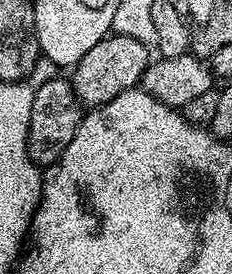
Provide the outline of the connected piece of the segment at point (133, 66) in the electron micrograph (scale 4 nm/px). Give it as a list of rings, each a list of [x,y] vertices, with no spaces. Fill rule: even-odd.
[[[111,32],[101,38],[89,52],[84,52],[84,56],[80,56],[80,60],[72,68],[72,92],[83,107],[93,108],[108,104],[116,100],[120,92],[128,92],[141,83],[144,72],[152,61],[150,53],[152,54],[151,47],[140,40],[132,40],[132,36]]]

